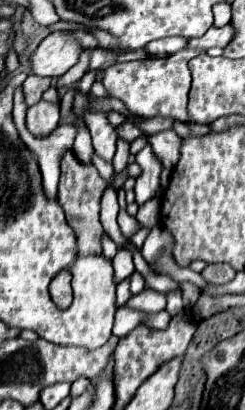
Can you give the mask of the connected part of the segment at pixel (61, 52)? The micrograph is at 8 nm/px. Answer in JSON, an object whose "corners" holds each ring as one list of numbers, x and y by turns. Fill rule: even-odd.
{"corners":[[63,32,49,34,31,54,27,68,29,74,41,78,61,78,79,58,81,44]]}

